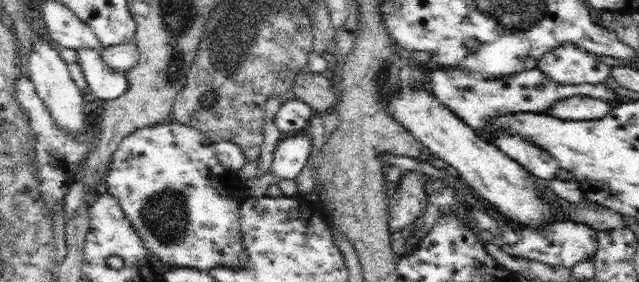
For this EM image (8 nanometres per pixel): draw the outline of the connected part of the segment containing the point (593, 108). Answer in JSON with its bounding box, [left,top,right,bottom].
[546,95,612,120]

